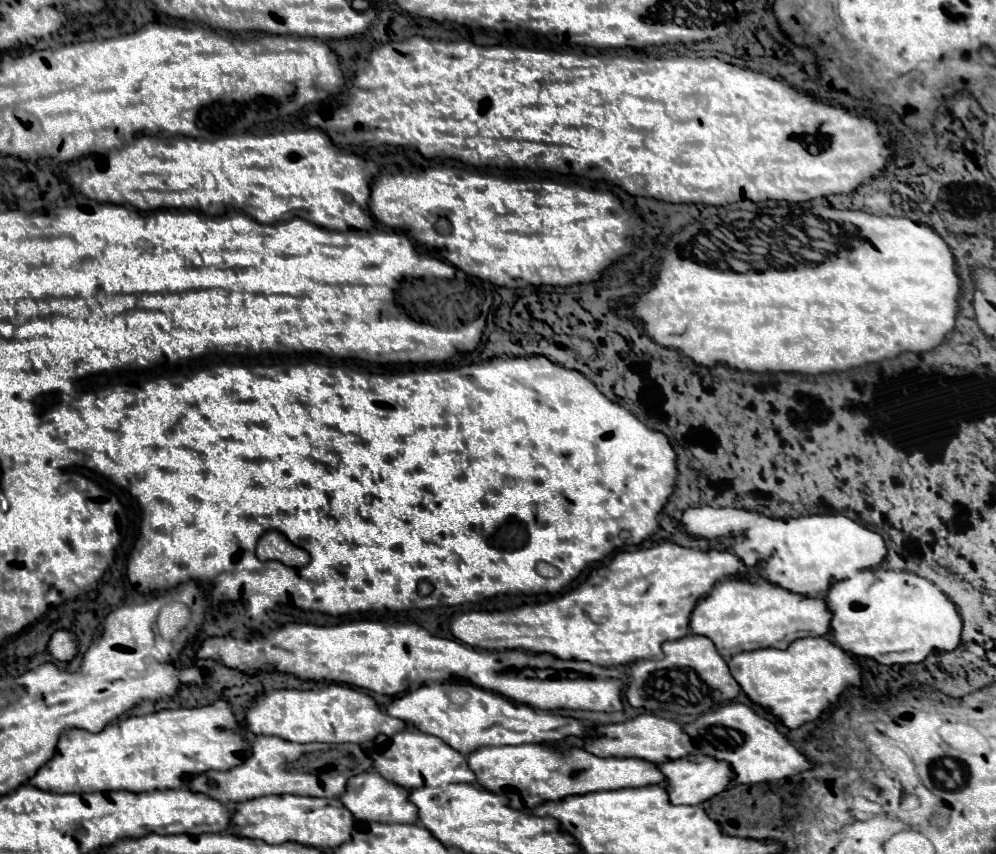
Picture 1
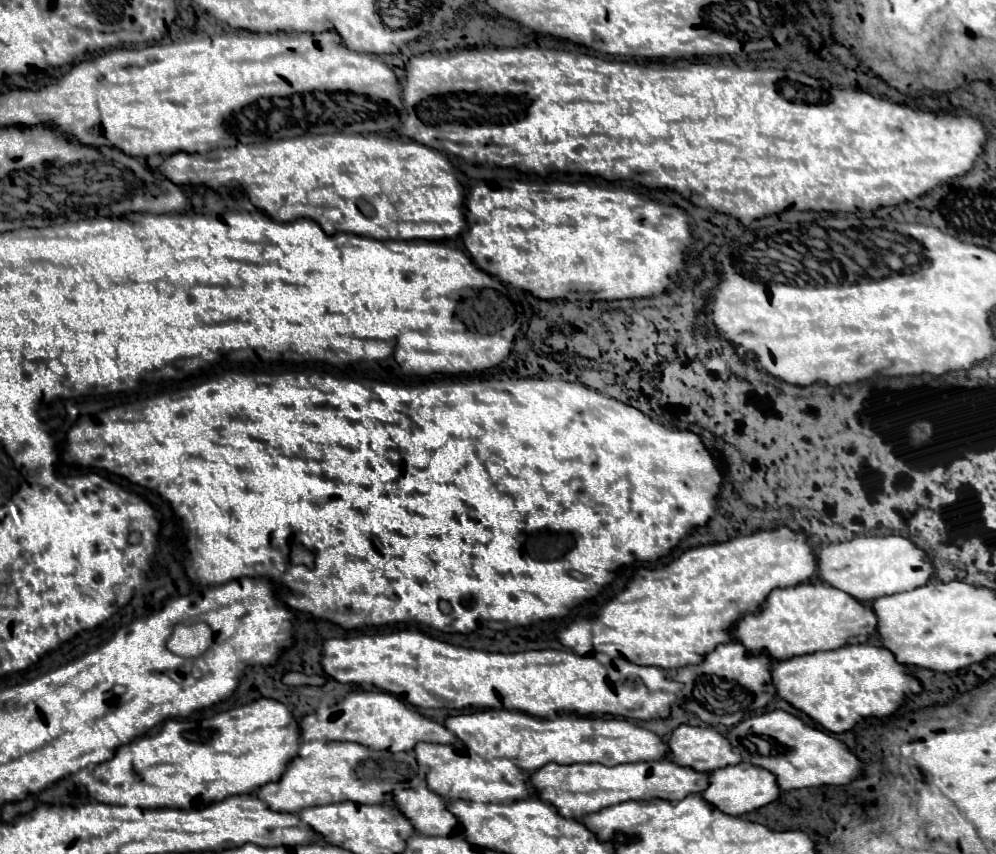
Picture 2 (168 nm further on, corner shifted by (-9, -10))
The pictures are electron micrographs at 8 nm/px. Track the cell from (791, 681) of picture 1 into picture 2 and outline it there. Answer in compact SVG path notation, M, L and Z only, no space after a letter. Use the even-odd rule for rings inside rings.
M874 642L782 660L772 668L772 682L780 698L834 734L850 730L864 718L890 716L910 694L922 692L920 680L908 672L908 666L896 662L888 648Z

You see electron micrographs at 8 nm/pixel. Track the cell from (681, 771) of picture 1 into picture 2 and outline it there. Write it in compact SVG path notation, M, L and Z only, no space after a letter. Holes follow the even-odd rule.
M750 762L714 770L710 774L710 786L702 792L702 796L710 804L714 804L716 808L720 808L722 812L732 814L732 816L748 814L752 810L768 806L774 800L778 800L780 794L782 794L782 790L780 790L780 786L776 786L776 776L770 770L760 770L760 766L752 766Z

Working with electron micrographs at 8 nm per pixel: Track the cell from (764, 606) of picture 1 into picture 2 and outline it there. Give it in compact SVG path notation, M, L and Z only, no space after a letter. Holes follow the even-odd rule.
M804 582L794 588L772 590L756 614L744 616L734 626L734 638L740 644L744 644L750 654L766 652L774 660L788 660L788 658L812 654L818 650L838 650L844 644L864 644L872 636L876 636L876 624L878 624L878 618L870 604L860 602L860 600L852 598L850 594L846 594L834 586L828 586L824 582Z

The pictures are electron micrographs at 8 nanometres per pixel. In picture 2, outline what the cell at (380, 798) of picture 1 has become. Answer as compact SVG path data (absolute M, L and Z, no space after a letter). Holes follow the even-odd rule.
M426 786L414 790L396 790L394 804L398 804L408 820L420 834L426 836L450 836L462 830L458 818L448 810L446 798L438 796Z

